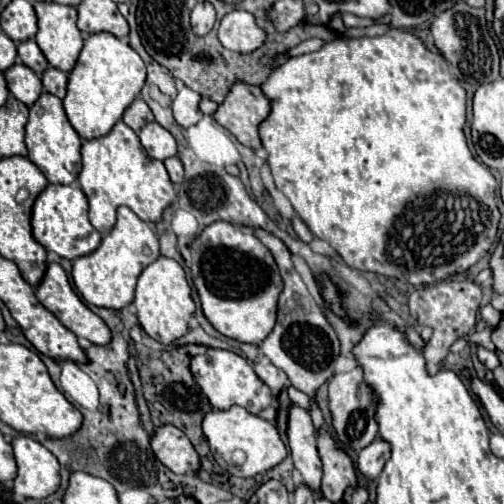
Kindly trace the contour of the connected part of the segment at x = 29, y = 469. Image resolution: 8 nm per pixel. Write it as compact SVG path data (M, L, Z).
M16 436L12 442L18 472L12 480L12 490L24 498L42 500L60 484L60 464L52 452L30 436Z

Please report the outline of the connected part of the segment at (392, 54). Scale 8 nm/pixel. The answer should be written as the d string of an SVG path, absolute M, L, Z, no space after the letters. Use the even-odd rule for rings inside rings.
M392 28L376 38L352 38L346 42L326 42L320 50L288 58L280 68L276 68L268 80L260 86L264 96L270 100L270 116L262 120L258 132L262 136L262 146L268 152L268 166L274 176L276 188L292 202L296 214L308 224L314 236L326 240L344 262L360 272L376 272L388 278L404 278L414 286L434 284L452 274L464 274L472 264L476 264L496 240L500 212L496 208L496 178L488 166L474 160L468 150L464 124L466 124L466 90L450 74L448 62L440 52L432 52L424 42L412 32Z

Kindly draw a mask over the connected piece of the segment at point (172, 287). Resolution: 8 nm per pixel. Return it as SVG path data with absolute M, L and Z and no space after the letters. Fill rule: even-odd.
M160 256L156 262L148 264L138 278L134 292L134 306L142 330L156 342L170 344L176 338L184 336L188 332L186 320L194 314L194 302L182 266L166 256Z

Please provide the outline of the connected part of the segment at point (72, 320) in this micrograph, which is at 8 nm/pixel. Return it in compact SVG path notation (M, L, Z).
M50 262L46 272L44 272L44 278L40 280L40 284L36 286L36 296L38 296L38 302L50 310L68 330L72 330L76 336L82 336L86 340L90 340L92 344L108 344L110 342L110 330L108 326L102 322L100 316L96 316L78 296L76 292L70 288L70 282L66 278L66 272L60 264L56 262Z

